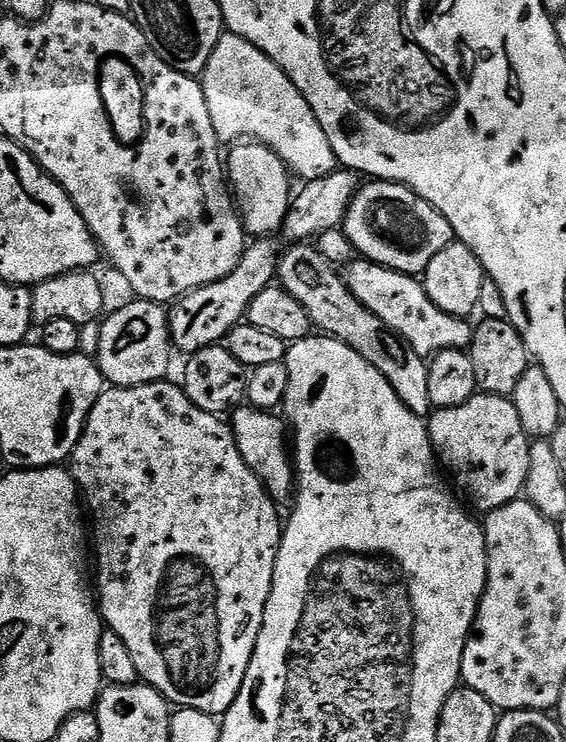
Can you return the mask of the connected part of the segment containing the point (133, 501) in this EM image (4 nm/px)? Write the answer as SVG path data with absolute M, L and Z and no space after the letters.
M157 382L155 384L143 384L137 388L118 388L109 387L100 393L100 397L96 400L96 405L88 411L88 421L84 424L84 432L80 435L80 441L76 444L76 449L72 451L70 457L70 471L72 479L76 481L77 489L82 493L82 500L88 503L88 512L92 515L92 536L96 539L96 580L94 576L94 588L100 591L100 600L98 596L98 611L102 617L103 623L107 625L111 631L118 634L118 638L122 638L122 642L126 646L126 650L130 654L130 658L134 658L134 666L136 667L136 675L143 683L150 685L154 690L158 690L160 695L168 701L169 705L176 708L193 708L194 710L202 710L213 714L223 714L227 712L232 704L236 691L240 689L240 681L244 678L244 669L246 667L246 653L250 648L250 640L248 636L248 627L253 627L254 621L264 615L264 603L268 601L268 592L272 589L272 562L276 558L276 545L280 543L280 534L282 531L281 517L276 517L276 508L273 499L269 496L264 484L257 478L254 473L246 466L240 457L240 452L236 449L235 441L232 439L232 431L227 423L224 424L219 415L211 412L203 412L198 410L198 406L194 406L186 398L183 387L176 388L169 382Z

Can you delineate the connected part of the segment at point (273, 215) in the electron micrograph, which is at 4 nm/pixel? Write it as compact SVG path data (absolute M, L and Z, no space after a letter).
M240 142L233 148L236 149L228 156L226 184L230 189L230 196L234 201L240 222L244 225L245 233L252 238L261 237L271 233L281 223L289 209L290 174L282 161L263 145Z

